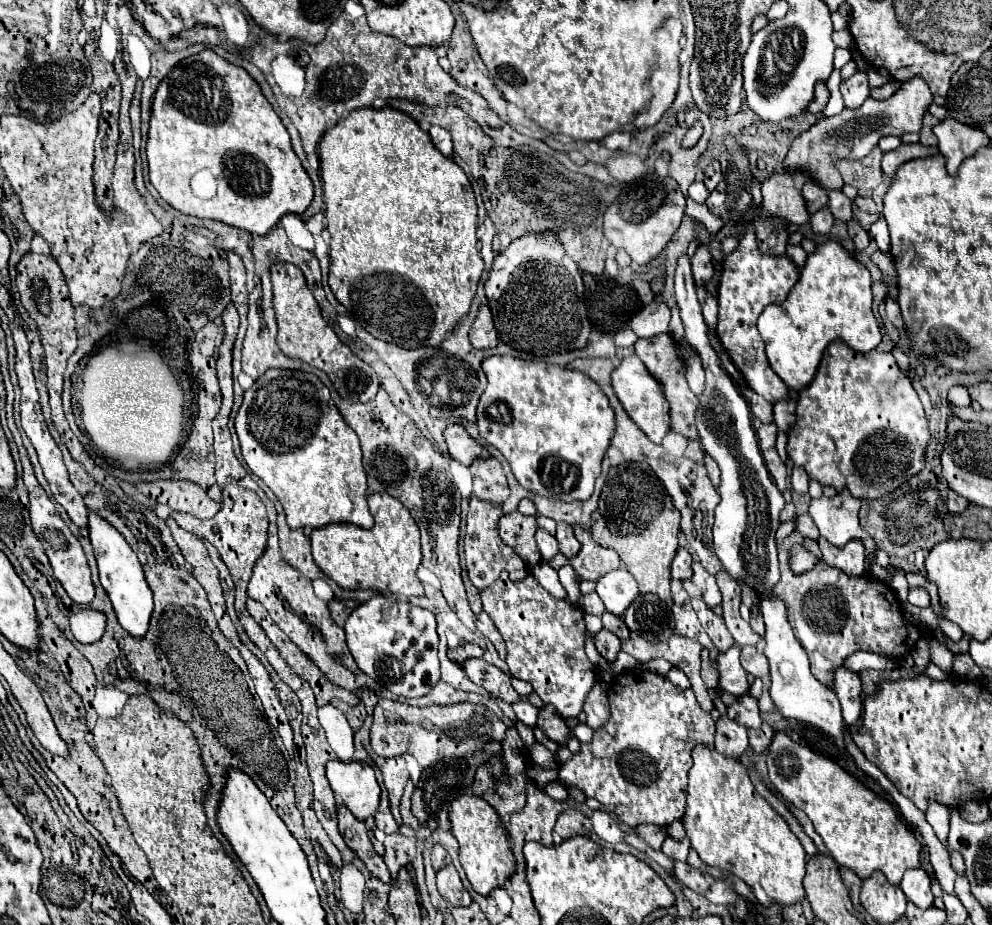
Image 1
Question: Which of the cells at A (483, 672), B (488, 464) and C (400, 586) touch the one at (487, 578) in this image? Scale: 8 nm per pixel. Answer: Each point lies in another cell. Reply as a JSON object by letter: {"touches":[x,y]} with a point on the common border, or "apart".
{"A":"apart","B":{"touches":[486,499]},"C":"apart"}

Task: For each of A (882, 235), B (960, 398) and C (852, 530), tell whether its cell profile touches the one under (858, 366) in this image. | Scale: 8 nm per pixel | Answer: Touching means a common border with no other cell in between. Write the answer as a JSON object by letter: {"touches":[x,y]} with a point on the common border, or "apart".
{"A":"apart","B":"apart","C":{"touches":[850,493]}}

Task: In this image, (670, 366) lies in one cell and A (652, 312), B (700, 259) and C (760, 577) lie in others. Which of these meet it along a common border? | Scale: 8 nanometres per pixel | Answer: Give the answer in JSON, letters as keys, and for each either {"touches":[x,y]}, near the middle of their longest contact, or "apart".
{"A":{"touches":[652,336]},"B":"apart","C":{"touches":[693,419]}}

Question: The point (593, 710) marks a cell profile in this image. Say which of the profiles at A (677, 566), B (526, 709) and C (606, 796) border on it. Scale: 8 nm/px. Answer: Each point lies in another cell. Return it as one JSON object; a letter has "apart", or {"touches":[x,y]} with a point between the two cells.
{"A":"apart","B":"apart","C":{"touches":[609,710]}}

